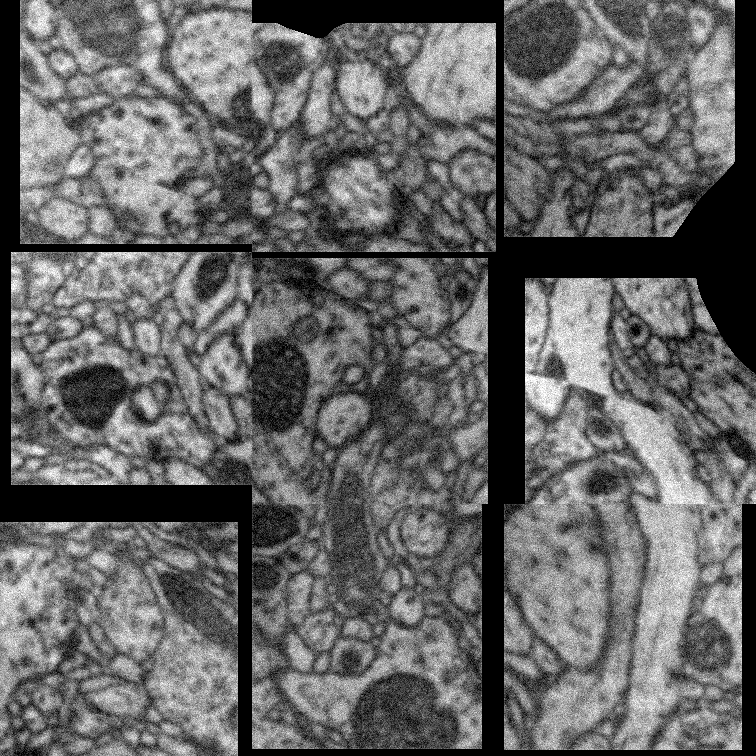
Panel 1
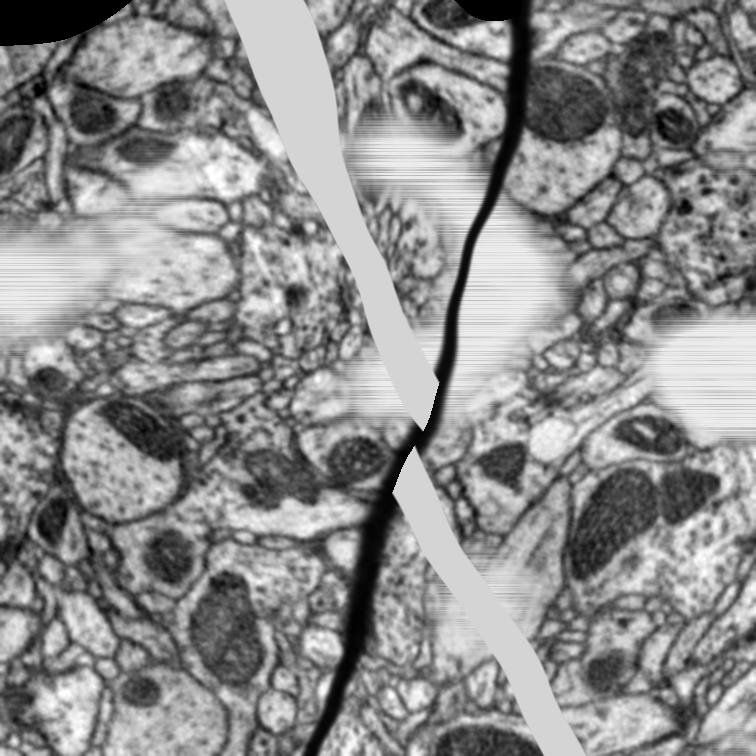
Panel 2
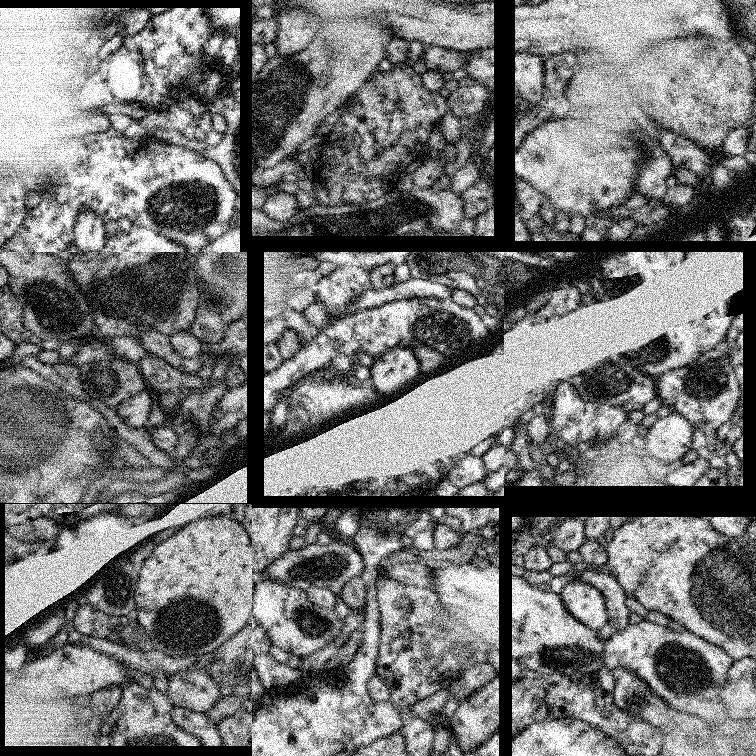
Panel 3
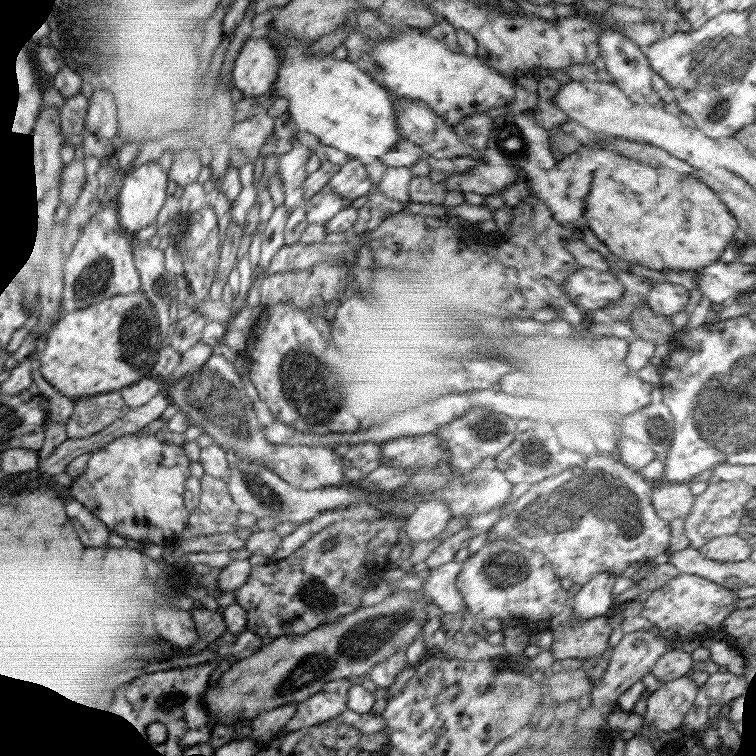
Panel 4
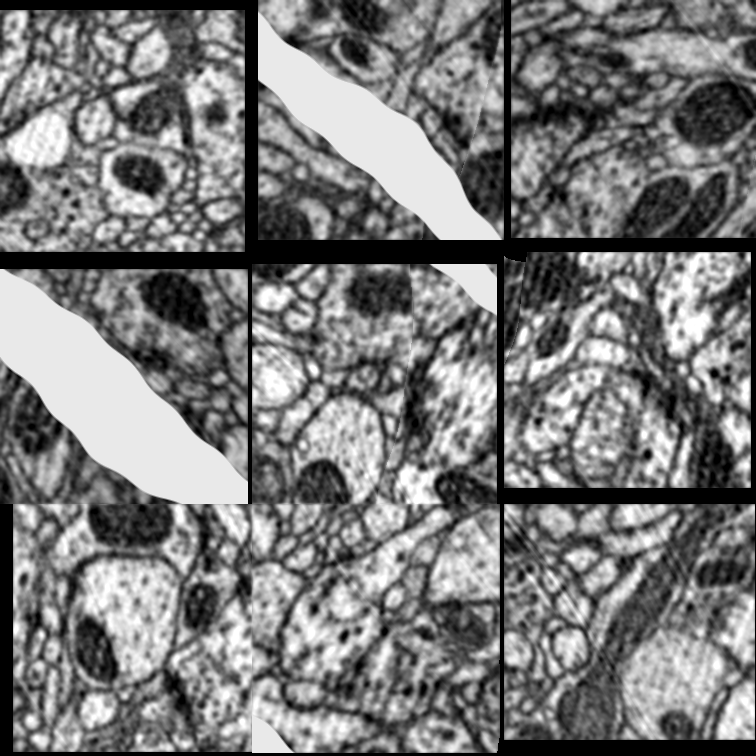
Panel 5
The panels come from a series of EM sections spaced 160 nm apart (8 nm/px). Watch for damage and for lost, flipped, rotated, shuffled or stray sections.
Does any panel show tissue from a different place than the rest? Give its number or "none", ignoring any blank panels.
none

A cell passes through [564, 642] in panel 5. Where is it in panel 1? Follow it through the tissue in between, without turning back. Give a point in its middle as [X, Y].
[59, 218]

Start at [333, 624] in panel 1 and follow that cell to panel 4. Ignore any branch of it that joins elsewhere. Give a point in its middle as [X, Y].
[636, 455]

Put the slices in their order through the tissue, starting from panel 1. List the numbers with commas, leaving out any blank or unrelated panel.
1, 4, 3, 2, 5

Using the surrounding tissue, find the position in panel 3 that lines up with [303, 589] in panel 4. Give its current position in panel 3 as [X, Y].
[372, 129]

